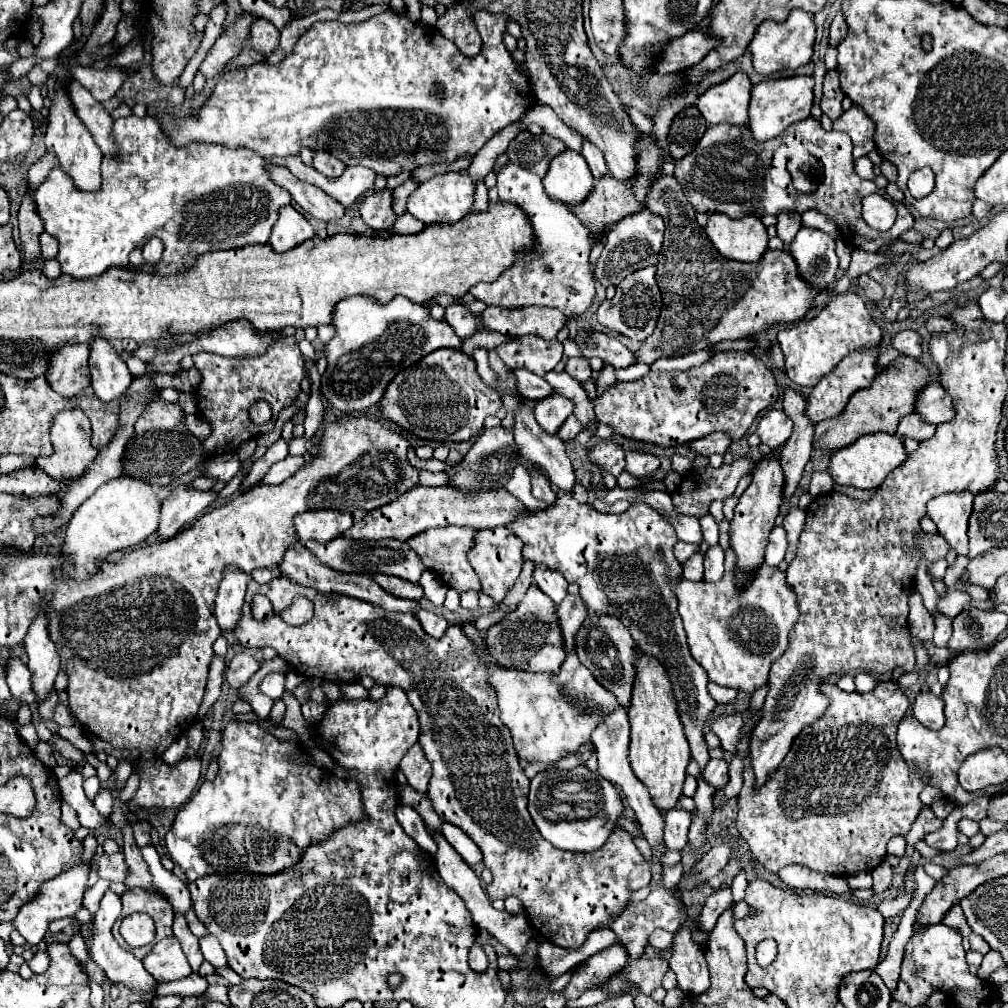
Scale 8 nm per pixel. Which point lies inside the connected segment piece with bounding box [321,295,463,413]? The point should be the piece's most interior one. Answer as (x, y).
(373, 342)

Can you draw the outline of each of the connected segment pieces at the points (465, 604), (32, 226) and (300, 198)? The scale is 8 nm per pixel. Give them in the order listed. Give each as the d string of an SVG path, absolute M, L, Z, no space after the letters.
M465 591L465 593L461 593L461 607L463 607L463 609L471 609L471 611L479 609L479 595L477 595L475 591Z
M25 195L19 207L19 233L21 233L21 245L27 261L33 261L41 257L39 251L39 235L43 233L43 223L37 215L37 209L33 207L33 195Z
M271 167L271 179L277 185L285 187L293 195L293 199L307 213L311 213L317 221L331 223L331 221L337 221L337 219L343 217L345 207L341 203L337 203L325 191L321 191L321 189L309 185L309 183L303 183L299 179L295 179L287 169L283 169L283 167Z

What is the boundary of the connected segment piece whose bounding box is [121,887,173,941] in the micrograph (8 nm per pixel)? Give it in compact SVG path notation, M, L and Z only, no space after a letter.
M133 887L133 889L129 889L129 891L125 891L121 895L121 901L123 901L121 919L125 915L141 911L141 913L147 913L155 921L155 927L157 927L155 941L161 941L161 939L173 935L173 931L171 931L173 907L171 907L171 903L167 901L167 897L163 893L141 889L141 887Z

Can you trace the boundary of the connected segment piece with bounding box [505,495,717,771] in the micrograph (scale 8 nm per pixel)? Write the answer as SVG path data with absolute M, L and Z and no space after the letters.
M561 495L549 511L529 511L527 515L515 519L513 523L507 523L505 527L523 541L525 559L535 561L537 565L547 565L553 571L561 571L569 583L579 585L579 595L581 599L585 599L587 613L617 615L617 619L621 619L621 623L629 629L637 647L645 655L657 657L657 661L665 667L671 679L677 711L685 729L685 737L691 745L691 759L697 761L703 771L705 763L709 761L703 729L711 719L711 713L717 707L717 703L709 695L707 675L703 667L695 663L695 659L691 657L685 629L677 613L677 595L673 595L671 585L677 585L683 579L683 569L673 555L673 545L677 543L677 535L673 531L671 521L643 503L635 503L625 513L613 515L613 513L595 511L591 503L577 503L571 495Z

